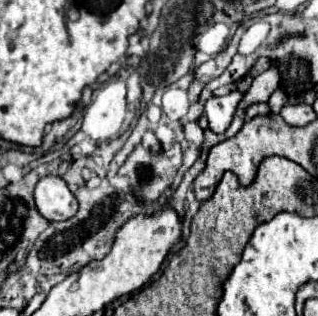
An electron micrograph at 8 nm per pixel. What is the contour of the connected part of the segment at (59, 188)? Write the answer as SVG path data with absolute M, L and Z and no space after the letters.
M42 177L34 189L36 209L48 221L66 221L76 215L78 201L60 177Z

